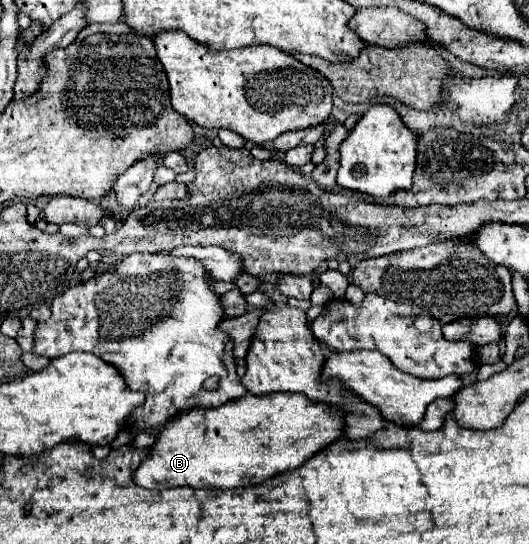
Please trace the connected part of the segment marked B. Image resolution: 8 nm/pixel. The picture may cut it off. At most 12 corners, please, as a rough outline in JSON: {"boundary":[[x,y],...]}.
{"boundary":[[246,394],[170,418],[134,482],[252,486],[302,466],[342,416]]}

